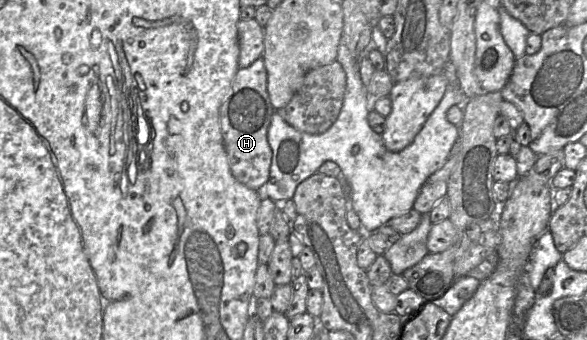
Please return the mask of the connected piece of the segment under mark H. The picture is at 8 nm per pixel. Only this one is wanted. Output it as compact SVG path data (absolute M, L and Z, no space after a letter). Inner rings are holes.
M263 57L236 72L229 94L220 107L220 127L228 164L234 178L258 191L268 180L272 151L267 132L275 108L267 91L267 72Z

